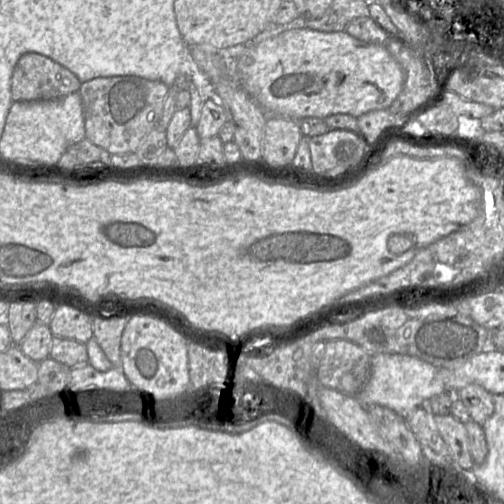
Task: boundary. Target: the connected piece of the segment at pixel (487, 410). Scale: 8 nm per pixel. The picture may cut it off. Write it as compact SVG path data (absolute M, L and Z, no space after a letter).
M468 384L453 394L466 406L470 420L481 426L494 412L493 395L481 385Z

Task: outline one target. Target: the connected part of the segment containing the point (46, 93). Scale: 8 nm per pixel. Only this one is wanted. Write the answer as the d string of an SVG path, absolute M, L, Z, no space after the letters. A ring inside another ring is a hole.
M39 53L23 54L11 78L12 101L50 101L78 92L81 82L67 68Z

